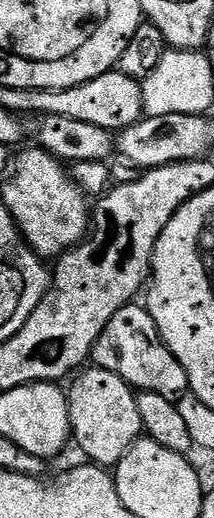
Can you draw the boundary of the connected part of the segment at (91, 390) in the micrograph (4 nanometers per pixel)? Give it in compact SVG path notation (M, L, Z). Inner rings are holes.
M99 368L91 369L77 373L71 379L72 387L66 390L72 425L71 441L80 445L89 463L114 468L142 436L144 425L142 416L138 416L138 394L126 384L126 380L122 380L122 376L114 376L114 372Z

